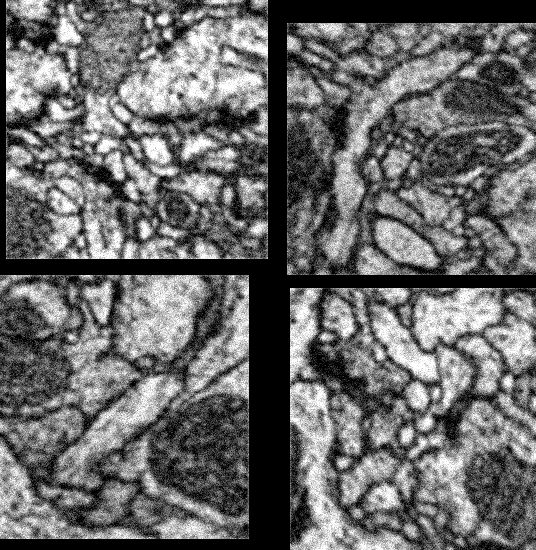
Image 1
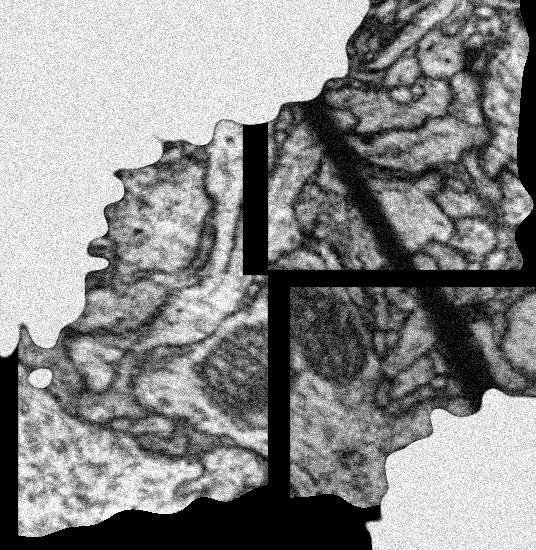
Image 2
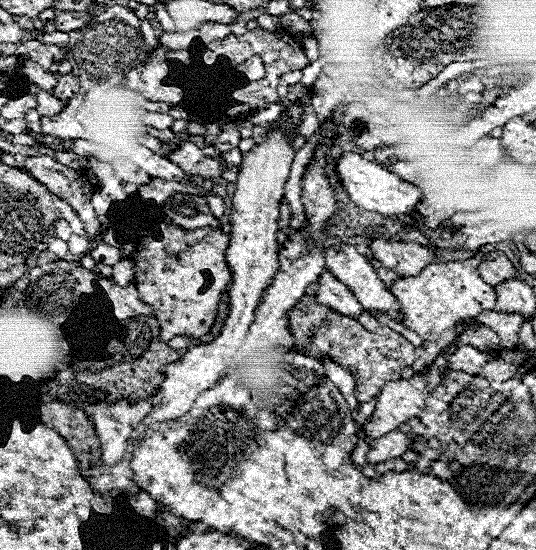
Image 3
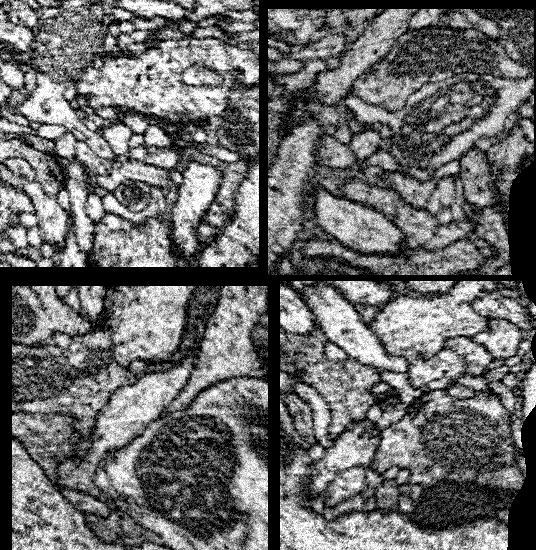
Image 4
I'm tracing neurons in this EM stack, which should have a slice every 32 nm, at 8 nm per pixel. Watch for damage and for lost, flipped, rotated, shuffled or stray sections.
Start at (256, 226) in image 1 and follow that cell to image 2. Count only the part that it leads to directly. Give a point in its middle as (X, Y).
(284, 123)

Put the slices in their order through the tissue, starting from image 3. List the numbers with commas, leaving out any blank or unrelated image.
3, 2, 4, 1

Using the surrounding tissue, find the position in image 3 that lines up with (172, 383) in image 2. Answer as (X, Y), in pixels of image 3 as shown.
(158, 463)

